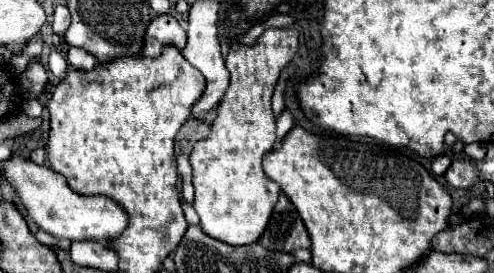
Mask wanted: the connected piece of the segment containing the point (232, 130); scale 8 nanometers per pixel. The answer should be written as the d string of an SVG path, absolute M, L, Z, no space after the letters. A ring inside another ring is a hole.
M266 29L254 45L230 43L226 55L226 67L230 71L230 85L220 101L218 117L212 123L212 131L206 139L194 145L190 153L192 165L192 183L194 183L194 209L200 217L200 229L222 243L228 245L250 245L256 243L268 227L274 205L280 195L280 187L270 181L262 171L262 157L276 143L276 119L270 107L270 99L280 77L280 71L292 61L298 51L298 31L294 29Z

